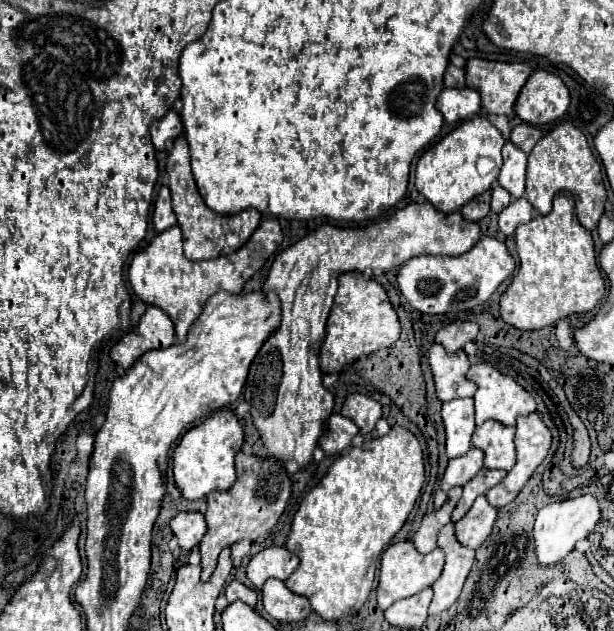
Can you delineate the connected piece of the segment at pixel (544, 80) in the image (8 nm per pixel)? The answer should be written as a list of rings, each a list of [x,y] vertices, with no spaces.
[[[546,70],[534,72],[516,100],[516,114],[534,126],[556,122],[570,106],[566,84]]]

